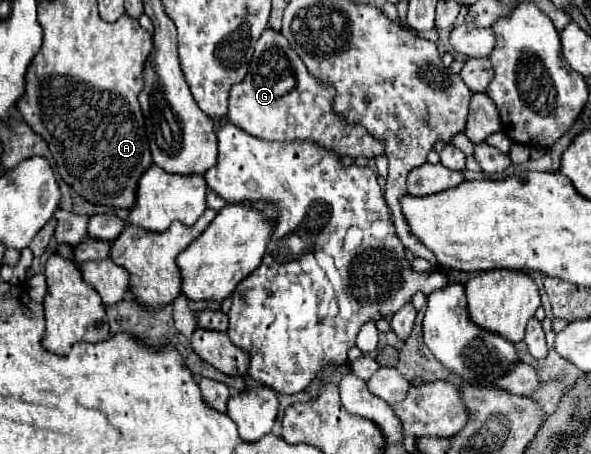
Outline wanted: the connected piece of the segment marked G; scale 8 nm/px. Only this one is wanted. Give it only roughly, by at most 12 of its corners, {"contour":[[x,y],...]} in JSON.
{"contour":[[266,29],[228,121],[264,141],[338,155],[384,143],[336,115],[334,87]]}

